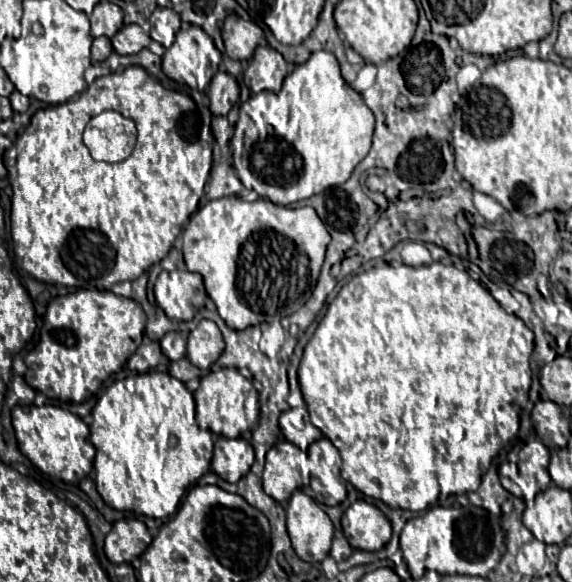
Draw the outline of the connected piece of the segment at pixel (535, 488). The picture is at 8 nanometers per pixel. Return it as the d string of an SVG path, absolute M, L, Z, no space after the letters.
M540 440L517 441L507 459L517 464L520 482L517 484L513 480L501 477L502 487L506 491L510 491L516 497L523 497L525 501L531 501L548 487L551 481L548 473L550 451Z

